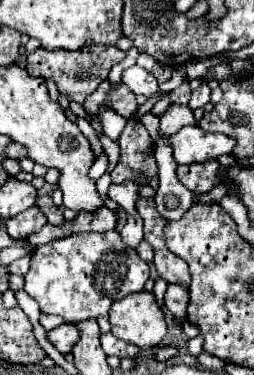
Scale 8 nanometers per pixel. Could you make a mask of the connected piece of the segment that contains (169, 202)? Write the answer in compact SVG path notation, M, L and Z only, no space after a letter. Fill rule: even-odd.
M157 138L155 160L159 166L159 172L157 172L159 188L155 192L157 212L165 220L179 220L193 206L193 194L177 182L177 176L175 176L177 164L169 154L169 146L165 146L165 138Z

